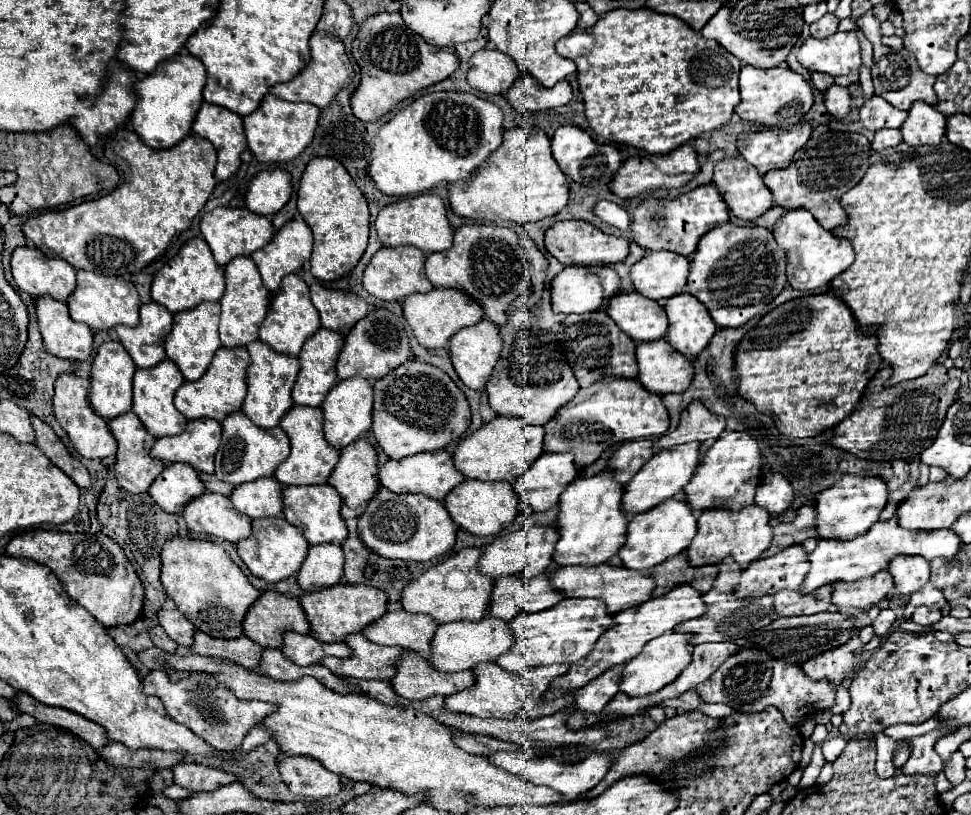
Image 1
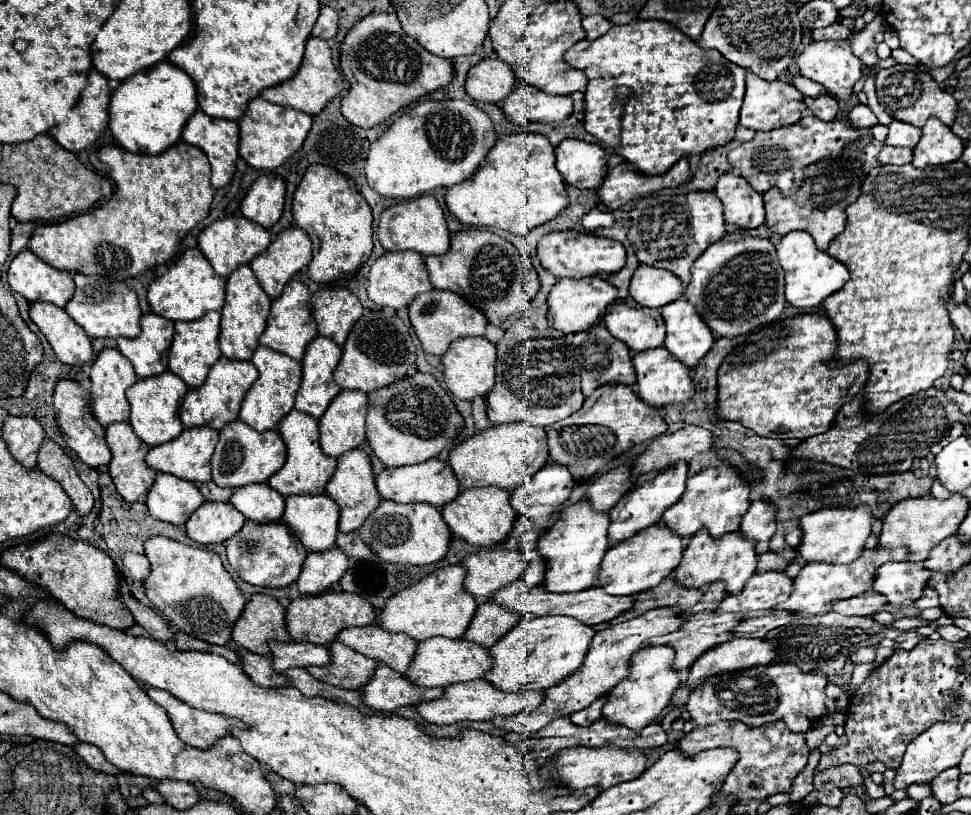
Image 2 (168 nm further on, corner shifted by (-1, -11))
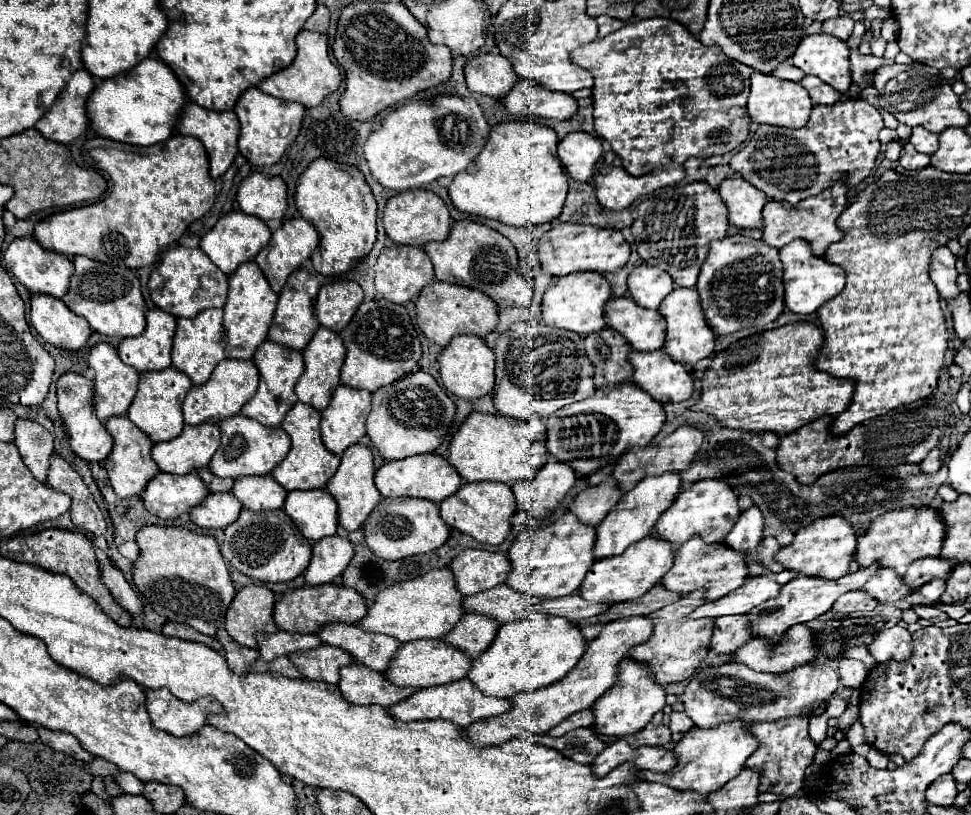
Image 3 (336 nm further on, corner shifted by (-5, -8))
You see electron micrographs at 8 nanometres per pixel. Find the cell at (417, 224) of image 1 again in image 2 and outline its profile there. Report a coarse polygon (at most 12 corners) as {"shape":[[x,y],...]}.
{"shape":[[429,194],[381,214],[377,236],[389,252],[439,256],[449,230]]}

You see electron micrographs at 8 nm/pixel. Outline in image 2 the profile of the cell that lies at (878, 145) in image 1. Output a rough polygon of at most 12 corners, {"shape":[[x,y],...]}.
{"shape":[[883,146],[881,164],[909,164],[911,148]]}

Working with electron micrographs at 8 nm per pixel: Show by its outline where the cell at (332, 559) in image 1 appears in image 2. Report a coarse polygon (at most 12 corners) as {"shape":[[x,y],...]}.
{"shape":[[339,548],[307,556],[297,580],[303,596],[341,580],[347,556]]}

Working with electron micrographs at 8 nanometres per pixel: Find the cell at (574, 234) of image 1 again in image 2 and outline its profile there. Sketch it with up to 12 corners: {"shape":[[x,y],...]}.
{"shape":[[577,230],[549,232],[537,250],[557,278],[613,274],[621,242]]}

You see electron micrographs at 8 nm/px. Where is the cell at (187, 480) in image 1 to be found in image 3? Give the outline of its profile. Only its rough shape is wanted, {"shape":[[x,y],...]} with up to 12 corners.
{"shape":[[157,473],[143,505],[177,519],[209,495],[197,473]]}

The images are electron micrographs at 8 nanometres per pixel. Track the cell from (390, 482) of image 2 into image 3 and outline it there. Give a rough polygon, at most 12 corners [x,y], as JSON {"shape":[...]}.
{"shape":[[421,453],[383,463],[383,497],[441,503],[461,487],[445,457]]}

